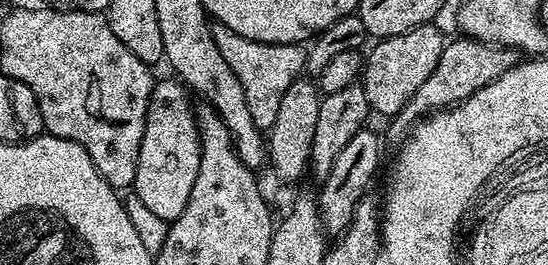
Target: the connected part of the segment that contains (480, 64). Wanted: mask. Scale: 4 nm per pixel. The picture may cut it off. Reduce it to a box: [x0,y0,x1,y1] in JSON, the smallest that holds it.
[389,37,516,137]

